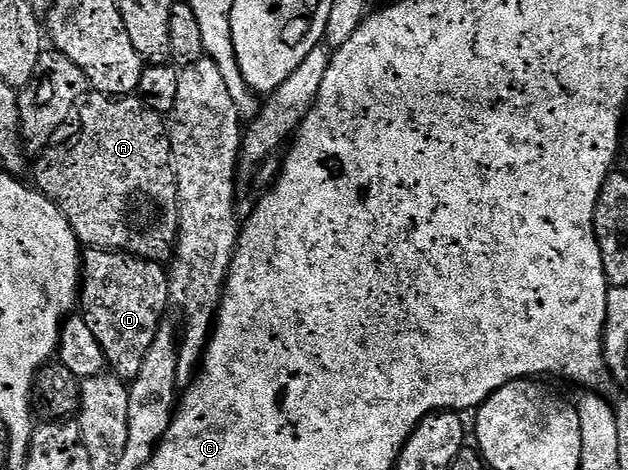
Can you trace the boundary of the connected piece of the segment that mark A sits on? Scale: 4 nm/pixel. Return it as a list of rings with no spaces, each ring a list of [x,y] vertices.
[[[92,94],[79,105],[78,116],[79,112],[80,133],[69,144],[60,144],[57,148],[49,146],[35,157],[35,187],[60,207],[60,213],[70,222],[70,226],[81,245],[88,248],[107,248],[109,252],[126,252],[129,256],[140,256],[143,260],[171,261],[176,250],[176,239],[180,233],[180,195],[176,189],[176,167],[172,165],[172,142],[166,127],[165,117],[161,113],[150,110],[144,105],[143,100],[135,95],[117,98],[103,94]]]

